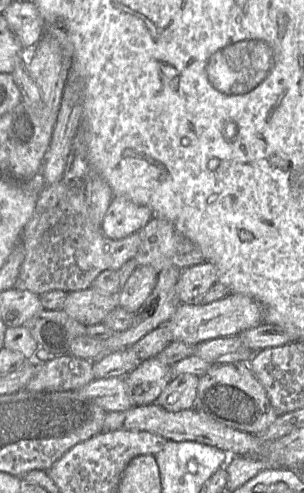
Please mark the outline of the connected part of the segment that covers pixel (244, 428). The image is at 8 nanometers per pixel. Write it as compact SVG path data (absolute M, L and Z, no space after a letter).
M245 362L212 364L206 373L200 376L197 395L193 407L209 419L242 432L256 435L267 429L279 416L272 406L266 390Z

